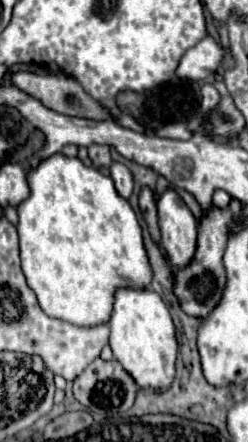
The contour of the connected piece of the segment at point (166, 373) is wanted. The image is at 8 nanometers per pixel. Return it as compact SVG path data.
M128 290L116 292L114 314L110 318L110 348L114 358L132 376L140 390L152 388L154 392L166 392L176 376L178 340L174 322L162 298L154 290Z

